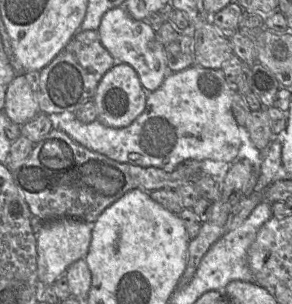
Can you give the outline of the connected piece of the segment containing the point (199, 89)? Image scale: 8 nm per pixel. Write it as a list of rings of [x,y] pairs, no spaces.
[[[193,65],[182,71],[169,72],[158,89],[148,92],[145,110],[127,127],[113,128],[104,125],[99,120],[83,123],[75,117],[74,112],[48,116],[54,122],[54,129],[64,131],[77,143],[94,152],[119,163],[157,167],[168,172],[175,170],[180,163],[187,159],[209,159],[228,163],[238,159],[241,140],[239,125],[231,109],[233,91],[236,91],[234,85],[227,82],[221,69]]]

